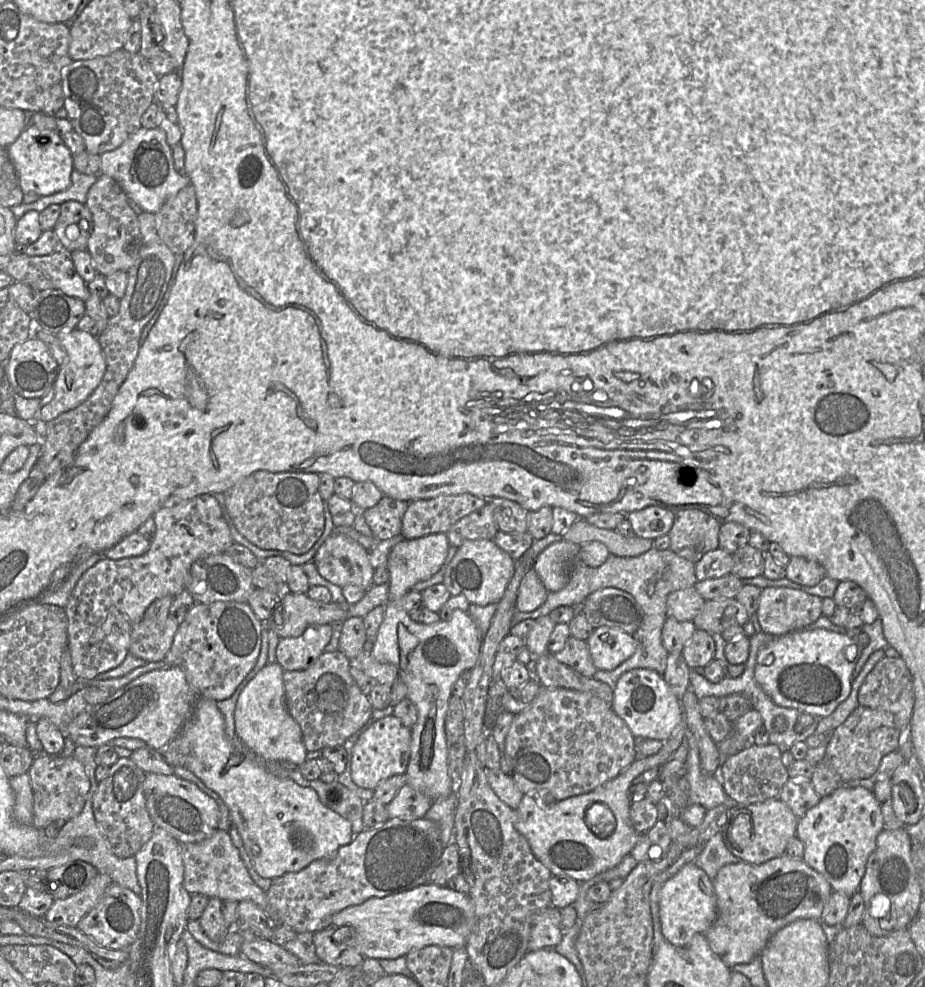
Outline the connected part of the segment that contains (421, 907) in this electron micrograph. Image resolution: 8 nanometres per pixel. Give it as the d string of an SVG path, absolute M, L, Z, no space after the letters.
M424 884L386 897L372 897L334 914L331 925L355 929L358 951L365 958L396 959L426 946L466 947L476 915L469 893Z

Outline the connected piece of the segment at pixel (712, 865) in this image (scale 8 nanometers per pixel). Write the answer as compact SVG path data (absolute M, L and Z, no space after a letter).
M719 832L703 845L703 851L694 862L697 867L707 873L713 882L719 870L724 865L740 861L742 860L733 855L726 847L723 834Z

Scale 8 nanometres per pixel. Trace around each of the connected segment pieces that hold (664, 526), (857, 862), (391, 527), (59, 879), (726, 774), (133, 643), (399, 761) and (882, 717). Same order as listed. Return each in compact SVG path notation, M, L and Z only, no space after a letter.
M647 506L626 516L637 536L651 540L667 535L674 518L675 512L659 506Z
M842 786L831 795L822 797L803 817L799 818L796 836L805 847L804 861L830 883L833 891L851 897L859 890L870 854L874 851L879 833L884 829L884 819L874 793L864 787Z
M384 495L375 506L364 510L362 513L372 536L383 541L400 535L402 520L408 505L409 502Z
M83 860L68 861L48 870L48 892L54 900L67 898L83 890L98 873Z
M753 743L741 752L724 758L719 774L726 794L736 803L746 805L779 798L783 786L790 779L779 747L771 743L765 746Z
M168 615L166 617L143 618L132 630L129 653L143 659L145 662L163 661L171 648L179 623Z
M394 715L375 720L358 738L352 749L351 779L359 787L375 788L384 780L406 773L411 754L412 731Z
M859 705L830 735L821 762L832 768L844 782L874 778L883 757L900 745L901 730L892 713Z

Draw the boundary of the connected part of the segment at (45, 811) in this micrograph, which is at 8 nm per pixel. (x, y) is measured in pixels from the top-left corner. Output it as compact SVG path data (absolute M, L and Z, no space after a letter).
M42 755L34 759L28 770L33 791L33 825L44 829L57 820L69 820L83 809L90 780L83 764L73 756Z

